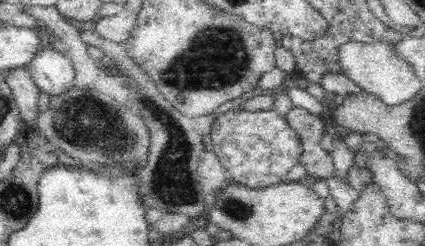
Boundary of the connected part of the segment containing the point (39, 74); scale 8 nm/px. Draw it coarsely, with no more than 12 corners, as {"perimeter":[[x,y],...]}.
{"perimeter":[[42,47],[26,65],[42,93],[54,98],[73,87],[66,52]]}

